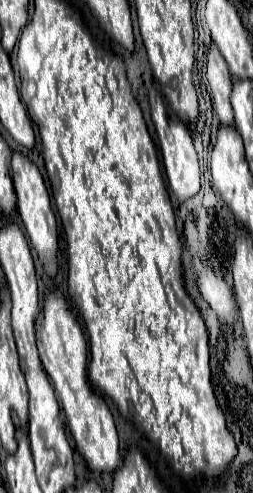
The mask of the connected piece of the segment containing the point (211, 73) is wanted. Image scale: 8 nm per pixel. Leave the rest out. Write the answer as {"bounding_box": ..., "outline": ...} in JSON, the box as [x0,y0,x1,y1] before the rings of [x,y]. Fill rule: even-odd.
{"bounding_box":[206,45,232,125],"outline":[[[212,45],[206,55],[206,79],[212,89],[212,103],[216,109],[216,115],[220,119],[220,125],[232,125],[232,105],[230,105],[230,91],[232,91],[232,79],[228,65],[224,57],[218,53],[218,47]]]}

